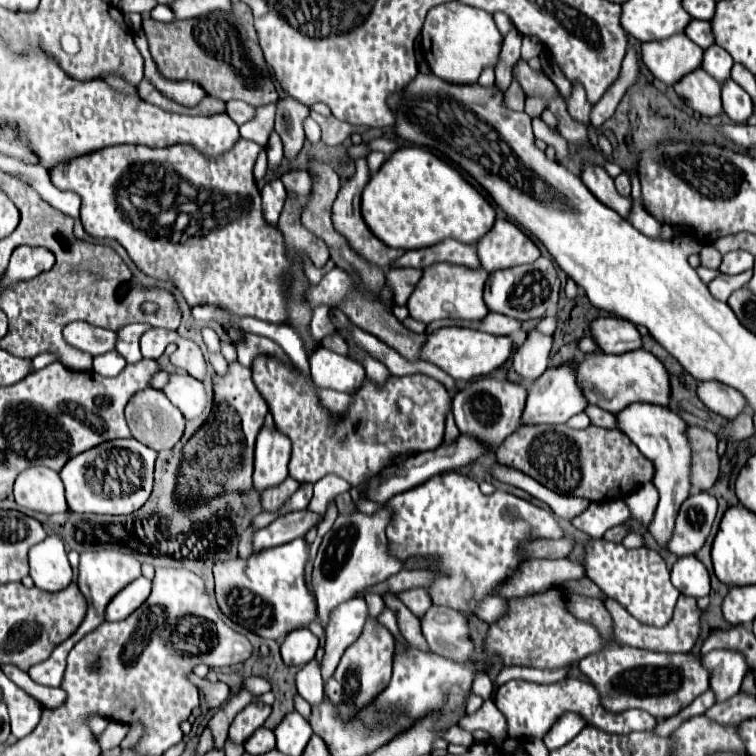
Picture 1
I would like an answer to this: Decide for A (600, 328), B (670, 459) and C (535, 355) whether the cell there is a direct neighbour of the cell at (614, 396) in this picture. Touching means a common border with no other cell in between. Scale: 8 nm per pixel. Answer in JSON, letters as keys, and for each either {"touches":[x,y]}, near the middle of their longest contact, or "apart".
{"A":{"touches":[621,353]},"B":{"touches":[642,402]},"C":"apart"}

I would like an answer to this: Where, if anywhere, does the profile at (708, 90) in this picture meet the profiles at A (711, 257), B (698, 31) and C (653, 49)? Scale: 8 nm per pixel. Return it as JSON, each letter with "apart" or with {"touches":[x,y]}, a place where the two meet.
{"A":"apart","B":"apart","C":{"touches":[684,76]}}

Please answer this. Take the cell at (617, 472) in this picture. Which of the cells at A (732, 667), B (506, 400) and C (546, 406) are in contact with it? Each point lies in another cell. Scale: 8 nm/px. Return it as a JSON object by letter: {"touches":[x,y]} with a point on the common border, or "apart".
{"A":"apart","B":{"touches":[507,438]},"C":{"touches":[543,423]}}

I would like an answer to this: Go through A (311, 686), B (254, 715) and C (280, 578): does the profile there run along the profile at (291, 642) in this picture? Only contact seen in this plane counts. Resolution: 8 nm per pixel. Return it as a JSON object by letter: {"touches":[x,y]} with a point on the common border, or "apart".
{"A":{"touches":[306,663]},"B":"apart","C":{"touches":[292,631]}}

